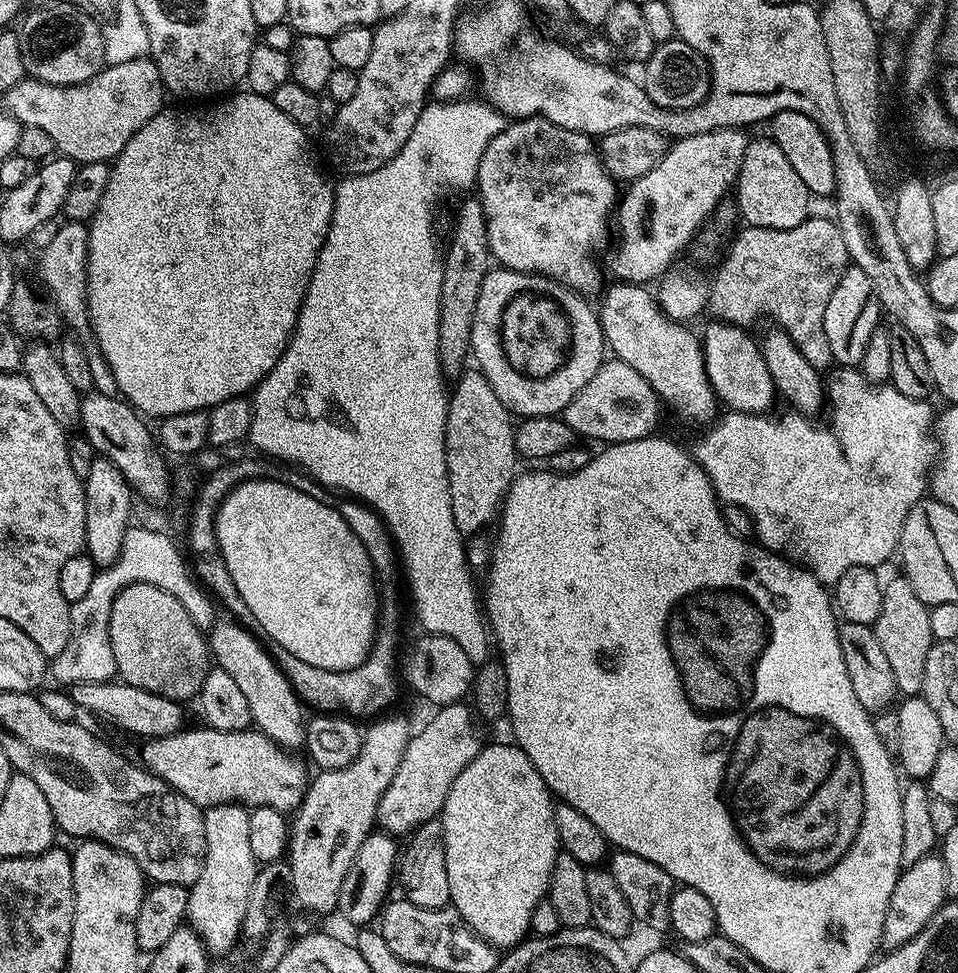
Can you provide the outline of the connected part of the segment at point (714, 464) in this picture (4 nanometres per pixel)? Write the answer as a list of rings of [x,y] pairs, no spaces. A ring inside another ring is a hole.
[[[840,366],[832,374],[832,381],[829,379],[826,384],[826,404],[829,409],[832,407],[832,413],[828,416],[828,428],[815,424],[817,422],[815,419],[803,416],[801,412],[795,410],[787,410],[788,412],[782,413],[781,416],[729,411],[724,414],[728,416],[721,415],[707,429],[709,432],[697,442],[696,448],[694,447],[696,461],[708,475],[708,481],[711,482],[717,497],[724,504],[742,506],[742,510],[750,514],[755,539],[769,552],[783,556],[785,560],[791,560],[810,574],[814,574],[814,578],[818,578],[825,586],[835,586],[838,578],[842,578],[842,574],[846,574],[846,570],[854,566],[876,568],[886,563],[891,556],[893,559],[900,543],[900,531],[906,522],[906,514],[910,514],[910,510],[919,500],[925,499],[926,489],[930,484],[930,473],[938,459],[938,441],[934,435],[934,412],[932,416],[931,403],[928,400],[906,398],[906,394],[902,394],[888,382],[873,384],[856,366]]]

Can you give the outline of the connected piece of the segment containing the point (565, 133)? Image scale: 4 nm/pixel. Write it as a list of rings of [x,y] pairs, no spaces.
[[[526,116],[513,119],[498,134],[498,138],[494,138],[494,142],[490,142],[490,146],[486,146],[486,154],[482,154],[482,162],[478,166],[474,188],[475,191],[480,191],[477,192],[478,199],[482,202],[482,210],[486,210],[488,249],[492,251],[492,260],[497,265],[513,268],[516,272],[534,272],[537,276],[548,276],[551,280],[557,280],[560,284],[565,284],[567,288],[574,288],[581,294],[589,294],[588,292],[594,291],[596,287],[598,287],[597,289],[601,287],[600,268],[592,261],[592,255],[604,243],[606,243],[605,245],[609,243],[610,217],[618,204],[618,184],[600,161],[600,154],[593,137],[574,130],[566,130],[554,122],[545,120],[542,116]]]

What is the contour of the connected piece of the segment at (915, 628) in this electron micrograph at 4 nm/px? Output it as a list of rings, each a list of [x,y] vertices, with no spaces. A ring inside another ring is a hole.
[[[896,574],[892,581],[884,584],[884,597],[882,598],[882,611],[878,613],[875,622],[876,637],[882,645],[882,651],[890,661],[894,674],[896,691],[901,697],[921,695],[924,691],[926,678],[926,654],[930,654],[933,638],[930,634],[929,605],[914,594],[914,586],[902,574]]]

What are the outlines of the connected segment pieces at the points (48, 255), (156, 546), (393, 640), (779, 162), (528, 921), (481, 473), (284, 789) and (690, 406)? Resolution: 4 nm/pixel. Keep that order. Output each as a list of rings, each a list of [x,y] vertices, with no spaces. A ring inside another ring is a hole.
[[[79,220],[61,223],[58,235],[50,246],[39,249],[38,275],[40,281],[48,287],[52,301],[60,312],[61,321],[70,331],[71,339],[80,344],[82,354],[86,354],[86,366],[90,366],[90,378],[94,378],[95,391],[107,396],[120,396],[118,382],[114,380],[114,370],[106,362],[92,333],[92,319],[88,313],[88,224]]]
[[[143,526],[129,527],[122,540],[122,550],[119,558],[113,564],[97,571],[90,586],[89,593],[78,602],[69,605],[71,610],[70,639],[62,653],[53,657],[50,662],[50,674],[62,686],[75,684],[104,682],[115,677],[116,666],[114,654],[111,652],[109,638],[110,610],[117,594],[128,585],[144,583],[156,585],[158,588],[170,592],[188,610],[190,618],[203,632],[209,631],[216,622],[214,617],[213,599],[191,574],[187,559],[182,556],[183,551],[175,544],[173,537],[165,531],[143,528]]]
[[[344,498],[344,501],[339,501],[338,507],[346,526],[350,526],[358,542],[366,546],[366,554],[372,560],[372,567],[380,583],[376,637],[372,640],[372,649],[368,651],[368,657],[358,667],[341,672],[310,666],[307,662],[302,662],[302,658],[294,658],[290,650],[282,650],[282,646],[278,646],[271,657],[290,682],[292,689],[296,691],[301,705],[309,709],[310,707],[316,708],[312,710],[320,714],[343,714],[349,718],[361,718],[360,716],[376,718],[387,713],[391,709],[388,707],[396,700],[398,657],[402,652],[402,647],[400,648],[400,592],[395,584],[396,572],[398,576],[398,549],[391,532],[388,531],[387,524],[380,519],[376,509],[369,508],[367,504],[355,498]]]
[[[749,139],[748,149],[742,158],[740,177],[734,185],[734,203],[739,219],[753,228],[790,230],[809,219],[808,200],[810,201],[808,187],[802,182],[802,178],[798,178],[794,166],[790,166],[786,154],[778,150],[773,140]]]
[[[515,743],[492,744],[481,747],[480,753],[468,763],[466,770],[454,778],[454,786],[450,786],[450,794],[446,794],[444,809],[440,811],[438,819],[442,822],[444,831],[444,849],[446,850],[446,875],[450,877],[450,904],[456,909],[459,916],[468,923],[472,931],[497,950],[511,950],[529,935],[532,926],[534,906],[548,895],[550,874],[554,870],[556,856],[562,851],[558,830],[554,826],[554,797],[546,786],[546,782],[534,770],[534,762]]]
[[[465,371],[455,384],[448,397],[446,470],[454,526],[468,534],[482,531],[499,517],[508,488],[518,475],[516,429],[513,413],[494,394],[494,386],[480,371]]]
[[[188,726],[168,737],[149,739],[140,752],[139,763],[165,780],[174,792],[182,793],[190,802],[197,804],[201,810],[219,804],[242,804],[249,809],[273,808],[288,814],[299,808],[310,783],[310,772],[304,769],[303,759],[300,761],[296,754],[281,748],[259,730],[223,732],[217,728],[199,727]]]
[[[612,282],[608,289],[603,289],[604,297],[598,303],[598,315],[600,325],[604,331],[604,343],[607,351],[615,359],[626,362],[626,366],[634,366],[646,382],[656,391],[665,405],[676,408],[680,416],[688,420],[697,420],[698,423],[707,425],[715,421],[718,416],[718,401],[715,390],[710,386],[706,366],[704,365],[704,347],[699,335],[691,332],[691,327],[685,326],[681,321],[672,320],[660,308],[660,301],[655,295],[652,296],[643,284],[626,284],[623,282]]]

